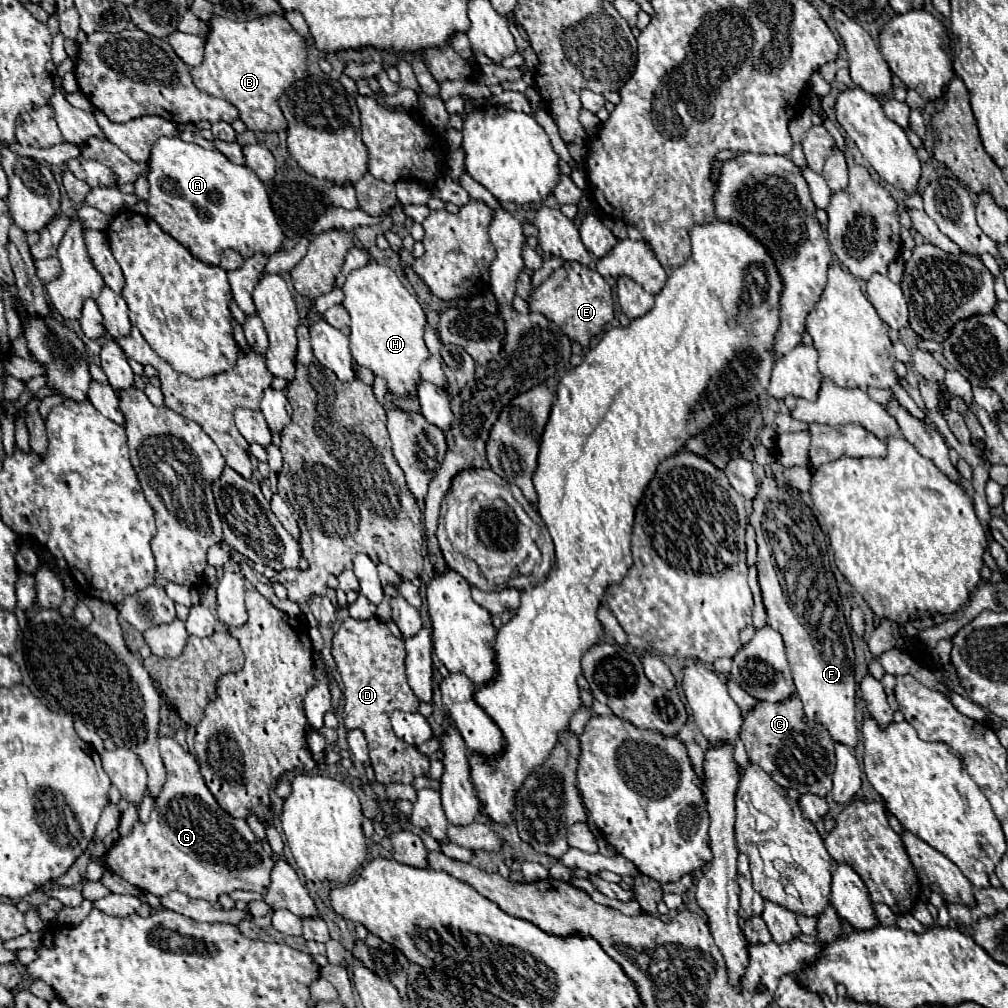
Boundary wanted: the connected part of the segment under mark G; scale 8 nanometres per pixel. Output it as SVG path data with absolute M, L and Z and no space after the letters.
M159 738L159 748L163 764L167 768L167 782L155 802L151 820L147 824L137 822L129 836L119 838L109 848L105 856L107 868L117 876L125 878L135 888L151 892L159 898L173 890L179 890L189 898L203 898L213 904L221 894L229 894L231 890L251 890L265 894L269 888L269 874L275 862L267 856L261 840L257 840L257 836L247 826L247 820L233 818L219 808L217 800L205 786L197 760L189 752L185 752L173 738Z

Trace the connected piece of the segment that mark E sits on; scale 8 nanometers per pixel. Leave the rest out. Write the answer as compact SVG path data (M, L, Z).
M565 262L557 268L541 286L537 286L529 300L531 312L541 312L553 324L569 336L569 340L589 346L591 338L601 332L601 328L613 320L613 294L611 286L601 278L599 272L589 270L577 262Z

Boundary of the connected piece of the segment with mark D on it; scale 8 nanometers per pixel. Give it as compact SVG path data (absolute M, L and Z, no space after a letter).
M347 618L333 636L333 658L345 684L345 728L347 732L359 728L365 734L377 782L385 786L395 782L411 784L415 776L425 776L429 772L429 758L397 738L389 724L393 710L417 712L421 704L405 678L403 640L395 638L389 626L377 618Z

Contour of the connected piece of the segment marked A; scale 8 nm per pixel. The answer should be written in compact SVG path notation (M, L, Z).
M163 136L153 146L147 180L151 186L151 194L147 200L149 218L155 220L177 242L185 244L185 248L189 248L189 252L193 252L193 256L197 256L201 262L213 266L219 264L219 258L227 248L239 252L243 258L253 256L253 252L265 252L265 256L271 256L281 250L285 234L273 214L265 184L255 176L253 170L229 162L225 156L221 156L221 152L205 150L197 144L183 142L177 136Z

